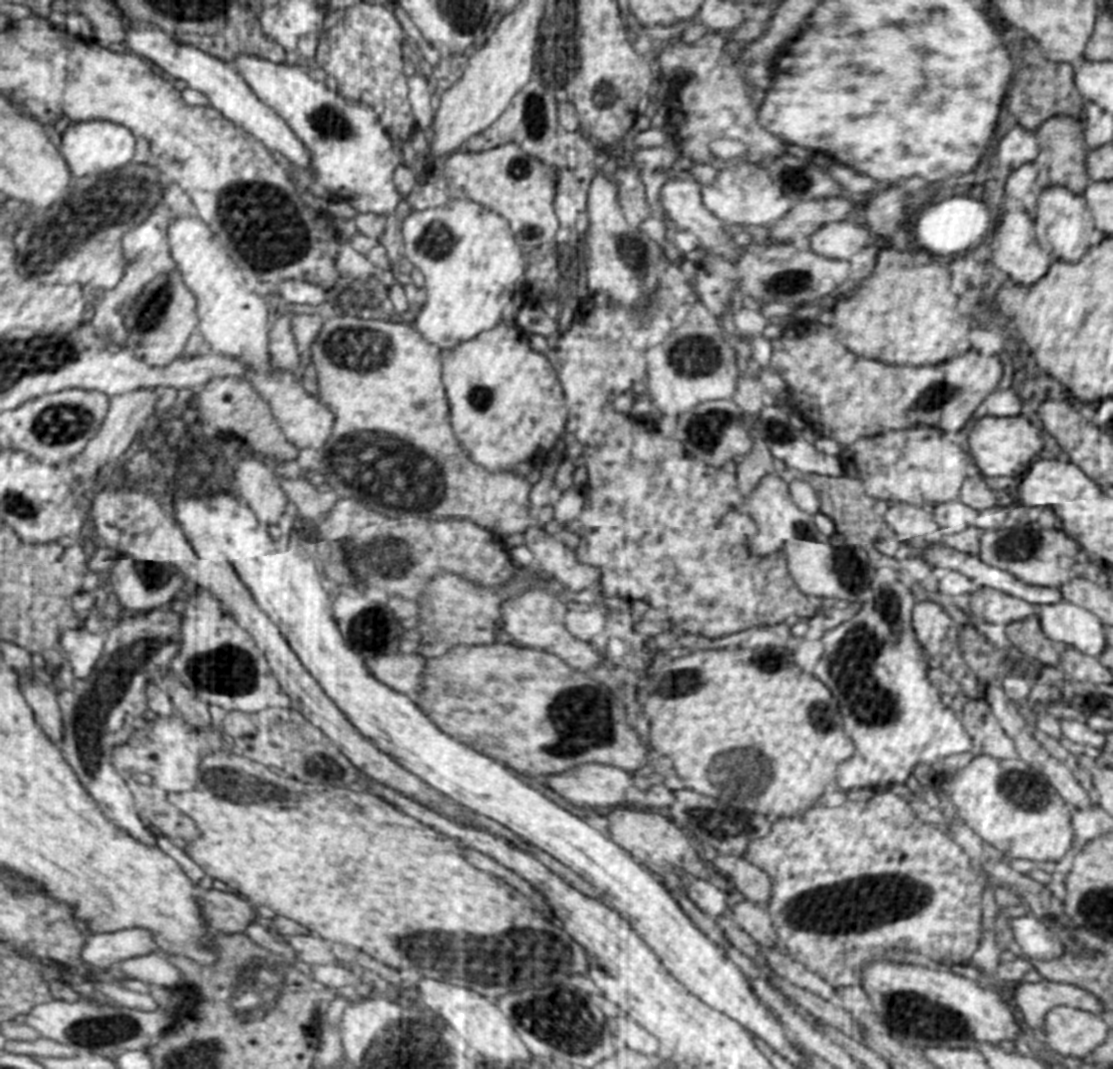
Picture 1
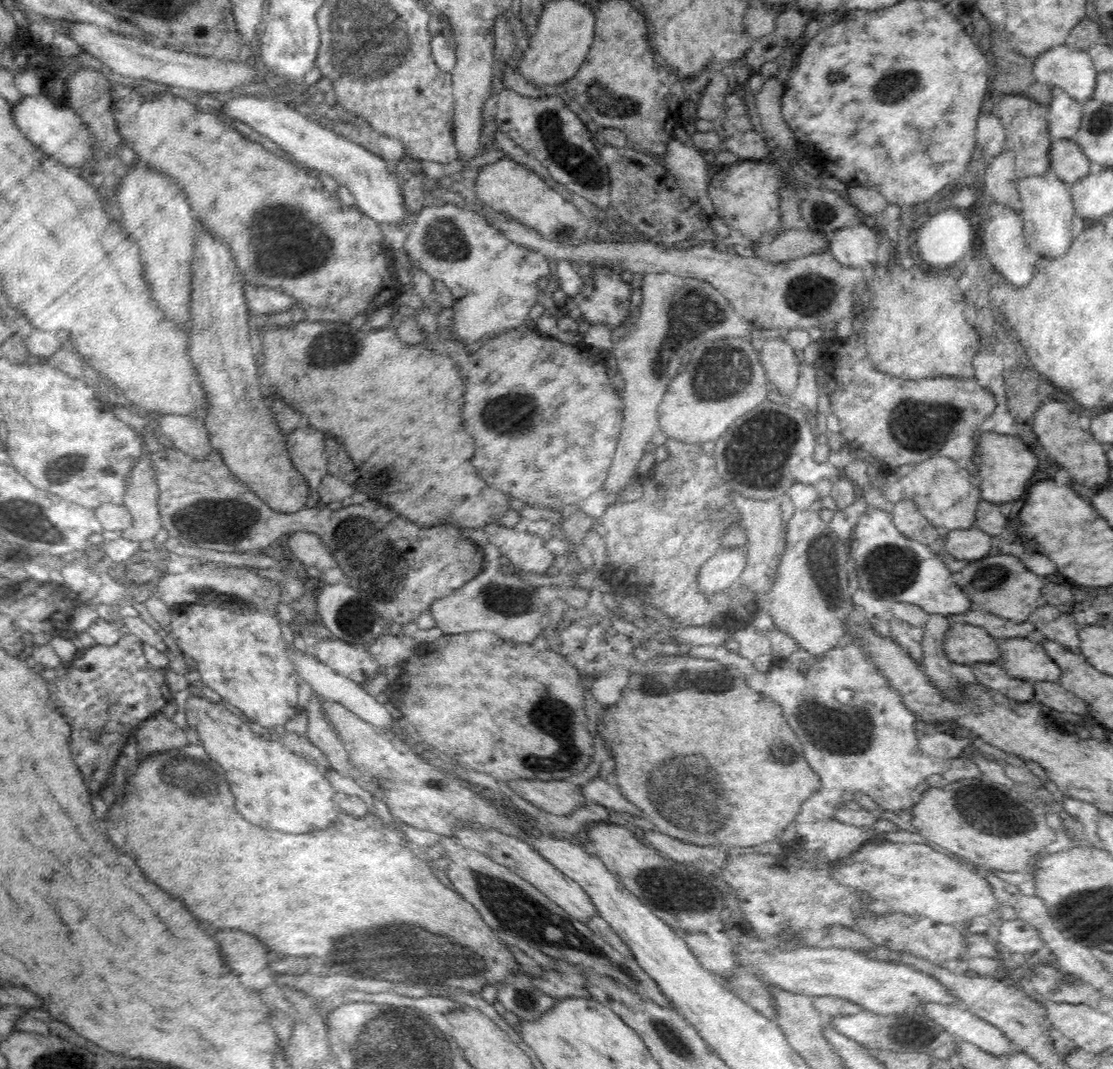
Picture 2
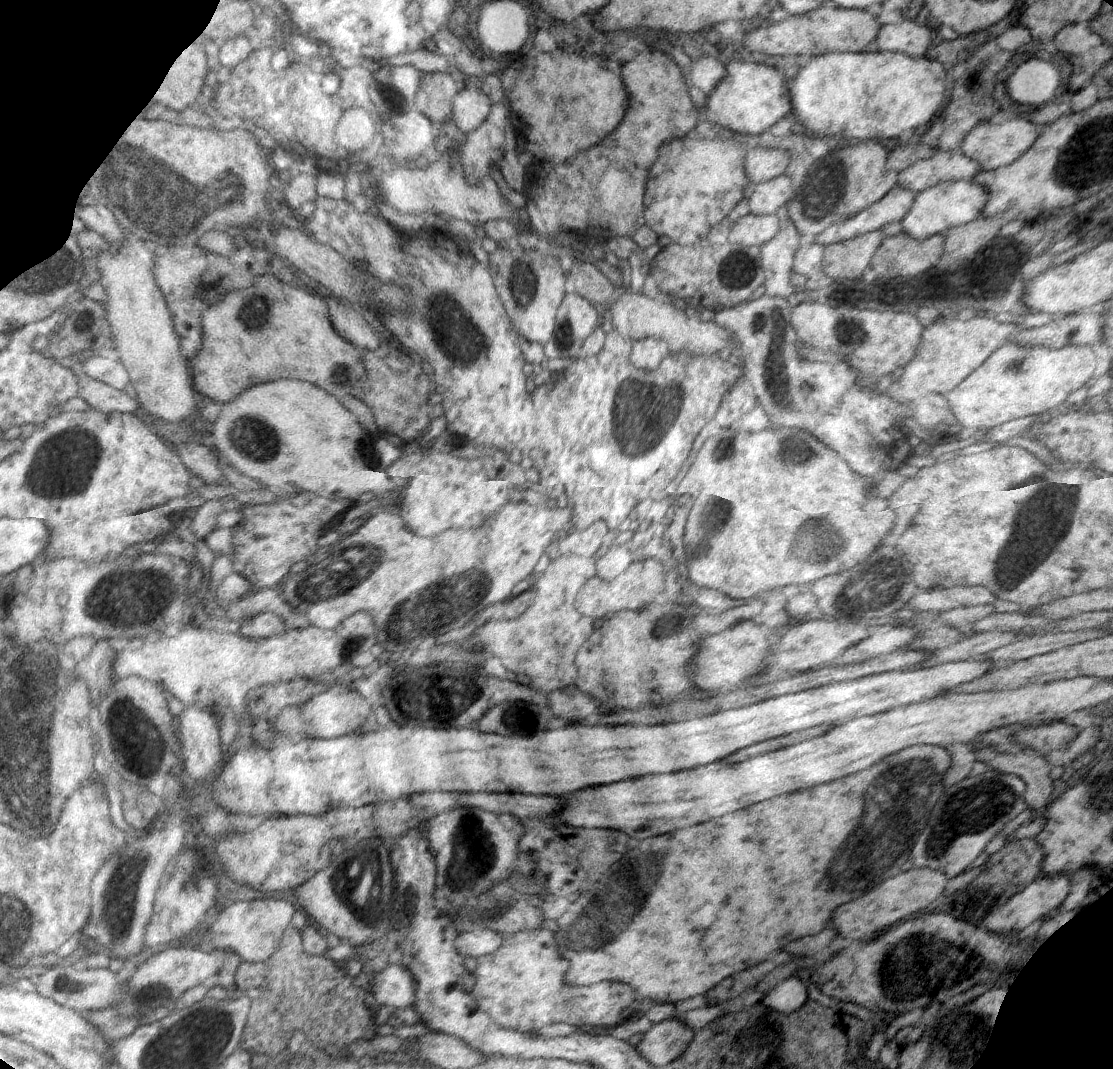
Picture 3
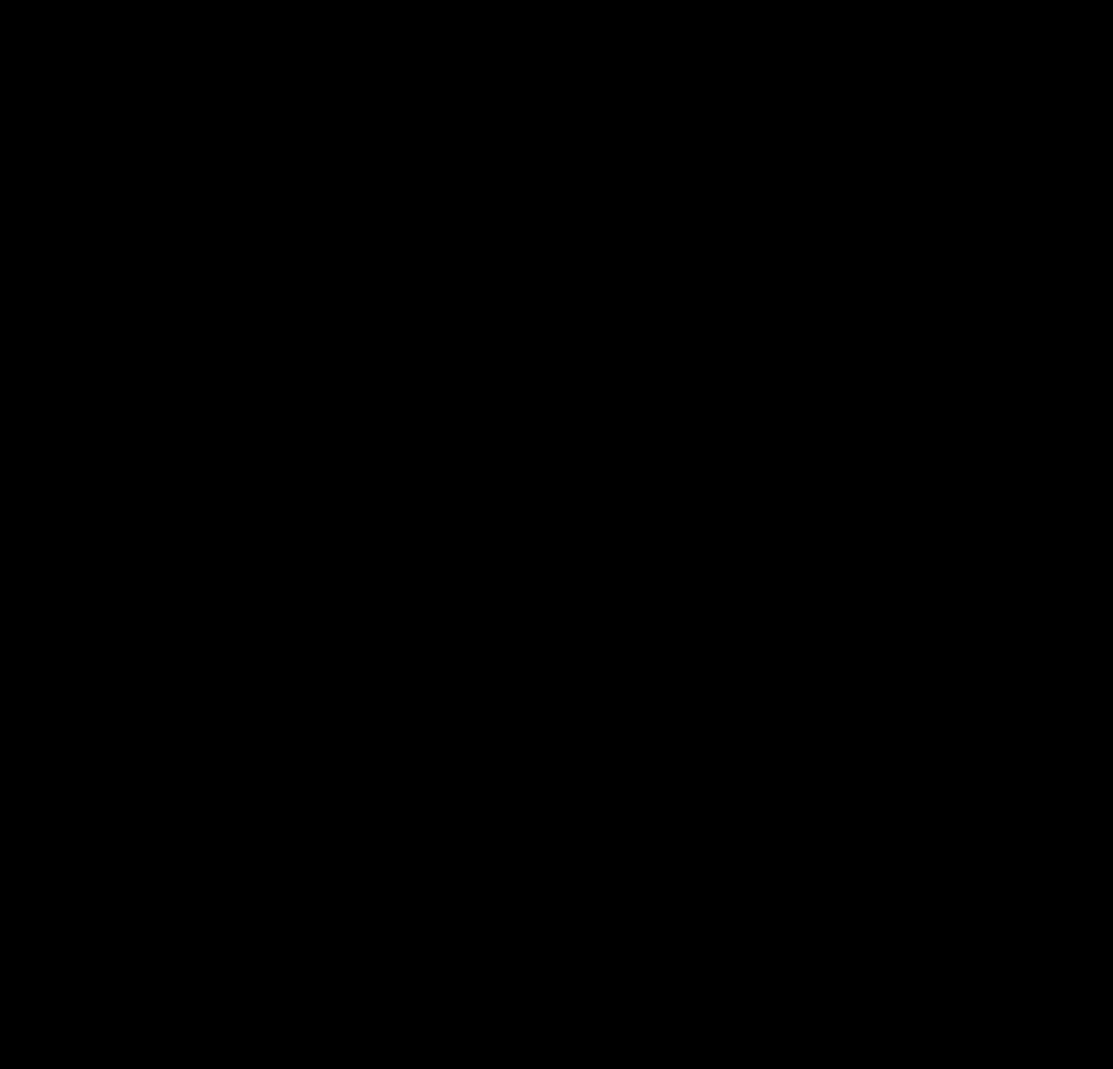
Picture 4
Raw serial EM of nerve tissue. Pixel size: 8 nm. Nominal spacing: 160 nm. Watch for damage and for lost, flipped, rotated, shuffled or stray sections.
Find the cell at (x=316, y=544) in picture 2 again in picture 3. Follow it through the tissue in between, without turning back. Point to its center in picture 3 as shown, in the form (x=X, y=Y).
(x=336, y=711)

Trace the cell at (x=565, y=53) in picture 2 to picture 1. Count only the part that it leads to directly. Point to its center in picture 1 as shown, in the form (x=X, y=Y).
(x=491, y=79)

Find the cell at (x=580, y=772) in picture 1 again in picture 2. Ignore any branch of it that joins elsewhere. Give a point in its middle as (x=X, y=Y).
(x=558, y=799)

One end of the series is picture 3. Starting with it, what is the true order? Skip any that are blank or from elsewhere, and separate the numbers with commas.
3, 1, 2

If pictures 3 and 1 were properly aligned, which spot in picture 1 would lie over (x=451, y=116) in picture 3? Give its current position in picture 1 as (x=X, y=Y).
(x=818, y=224)

